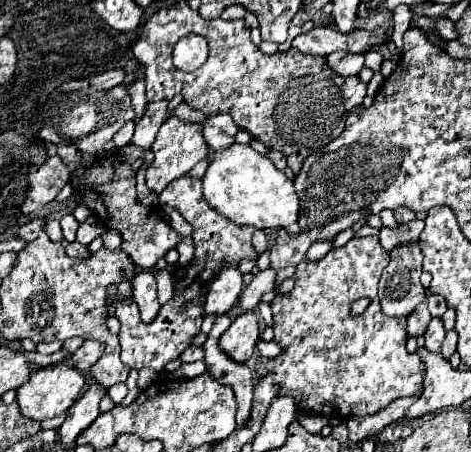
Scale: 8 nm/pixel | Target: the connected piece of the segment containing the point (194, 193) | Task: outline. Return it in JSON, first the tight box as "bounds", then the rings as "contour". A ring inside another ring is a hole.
{"bounds":[115,175,257,371],"contour":[[[183,175],[165,187],[159,195],[159,201],[165,205],[173,205],[187,223],[193,227],[193,243],[195,255],[187,267],[175,265],[173,269],[173,297],[161,305],[157,317],[151,323],[143,323],[139,319],[139,307],[133,299],[119,299],[115,301],[115,317],[121,323],[119,341],[121,341],[121,361],[131,369],[155,369],[161,371],[169,361],[179,359],[179,355],[193,343],[193,337],[201,331],[203,321],[203,305],[211,283],[219,277],[219,273],[229,265],[239,265],[241,259],[257,259],[257,251],[251,245],[253,227],[237,227],[235,223],[227,221],[225,217],[217,215],[211,207],[207,207],[201,195],[201,181]]]}

